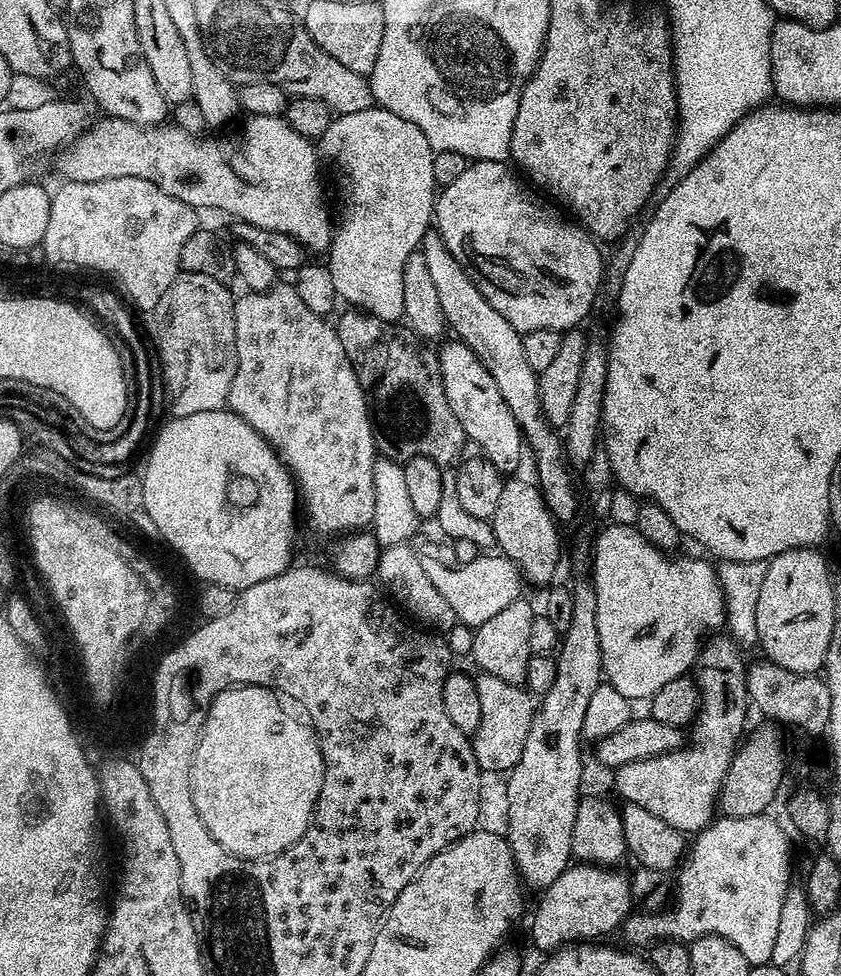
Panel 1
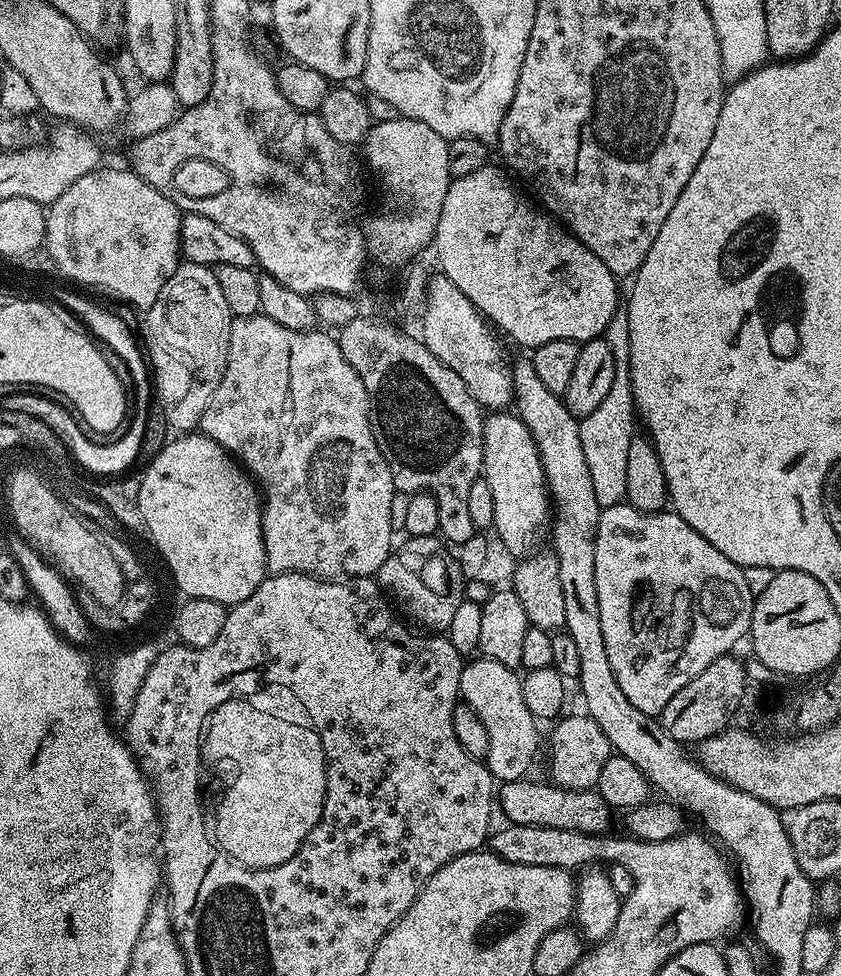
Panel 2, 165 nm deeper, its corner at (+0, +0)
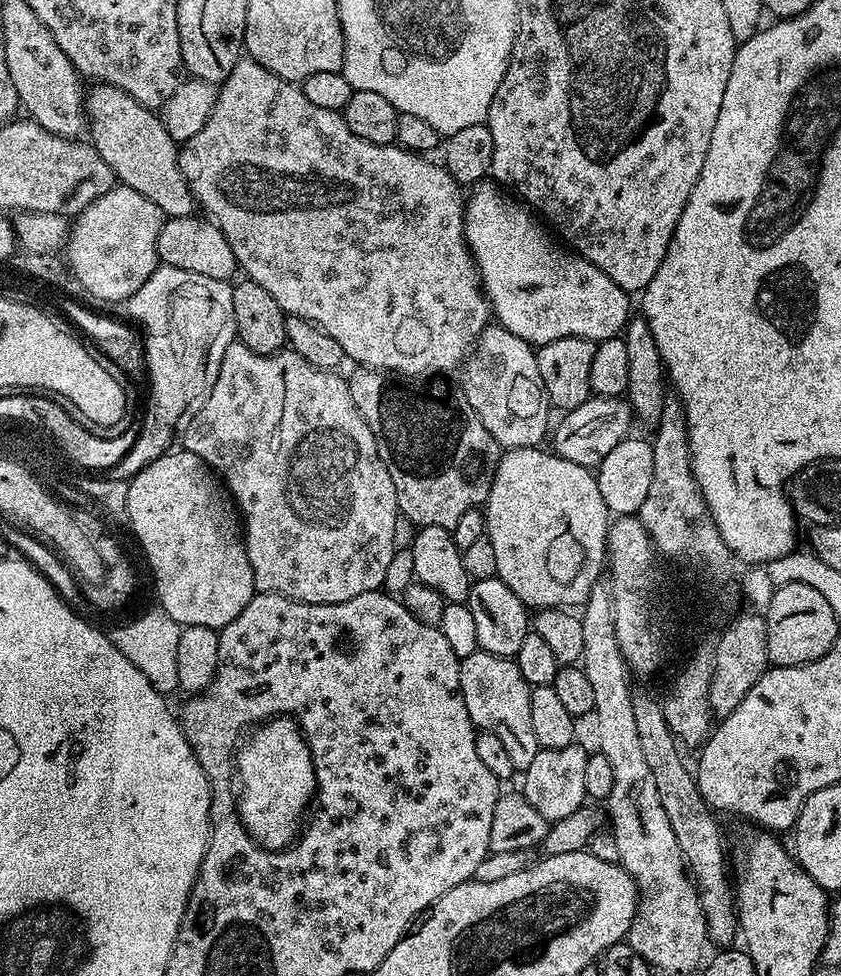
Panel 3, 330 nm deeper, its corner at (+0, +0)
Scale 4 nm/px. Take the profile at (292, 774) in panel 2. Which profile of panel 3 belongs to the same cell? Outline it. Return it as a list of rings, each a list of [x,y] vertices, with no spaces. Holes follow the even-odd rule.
[[[281,714],[253,727],[234,753],[234,776],[238,781],[238,788],[240,784],[240,792],[236,796],[236,810],[245,830],[261,848],[268,851],[287,848],[293,843],[299,829],[298,822],[300,818],[303,819],[316,790],[314,762],[299,723]]]

